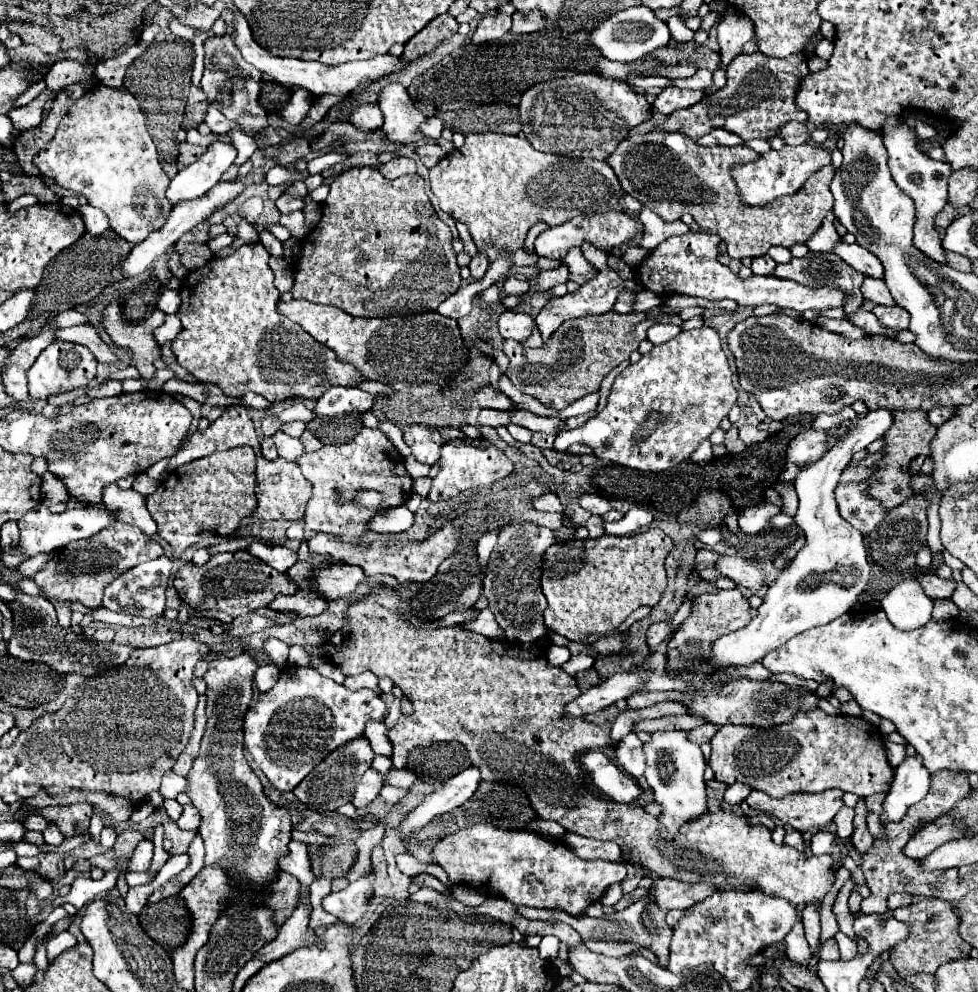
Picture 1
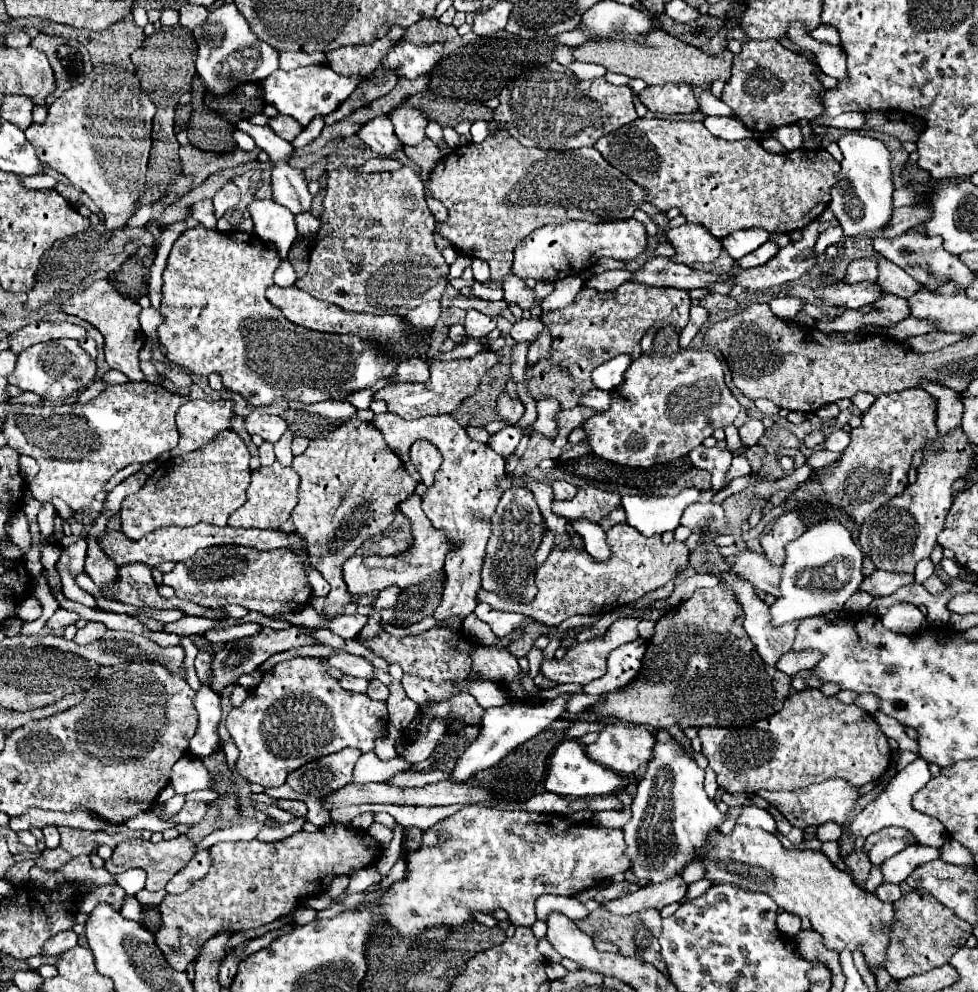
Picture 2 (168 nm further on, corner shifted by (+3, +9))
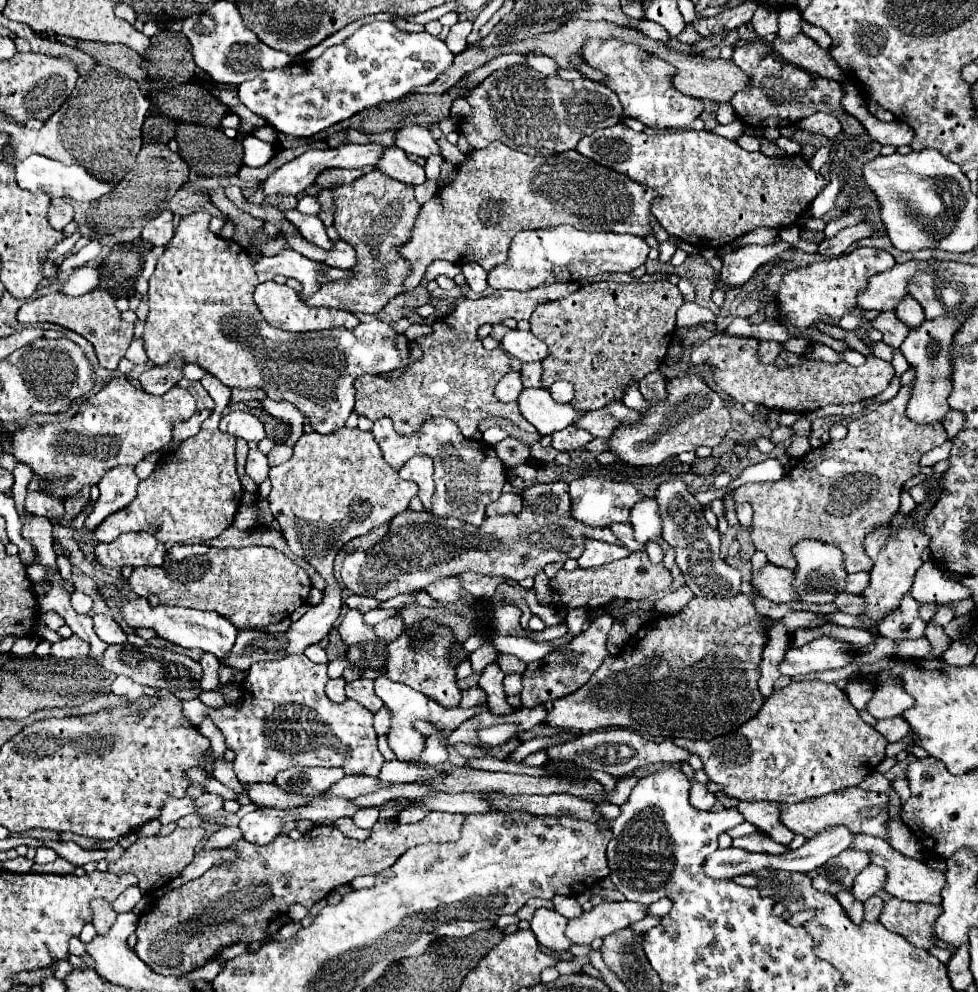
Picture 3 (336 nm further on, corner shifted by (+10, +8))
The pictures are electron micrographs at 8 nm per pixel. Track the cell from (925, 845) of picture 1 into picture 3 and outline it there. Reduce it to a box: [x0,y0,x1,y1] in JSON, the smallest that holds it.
[813,851,869,895]

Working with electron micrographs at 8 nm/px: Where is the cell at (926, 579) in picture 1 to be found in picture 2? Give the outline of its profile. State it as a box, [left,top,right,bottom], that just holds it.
[860,570,914,596]

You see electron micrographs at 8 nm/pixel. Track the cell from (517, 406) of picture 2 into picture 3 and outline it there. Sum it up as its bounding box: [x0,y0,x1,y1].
[495,371,523,403]

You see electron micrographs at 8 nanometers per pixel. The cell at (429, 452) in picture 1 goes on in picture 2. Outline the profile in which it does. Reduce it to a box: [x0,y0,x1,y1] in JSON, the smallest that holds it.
[410,440,442,486]

